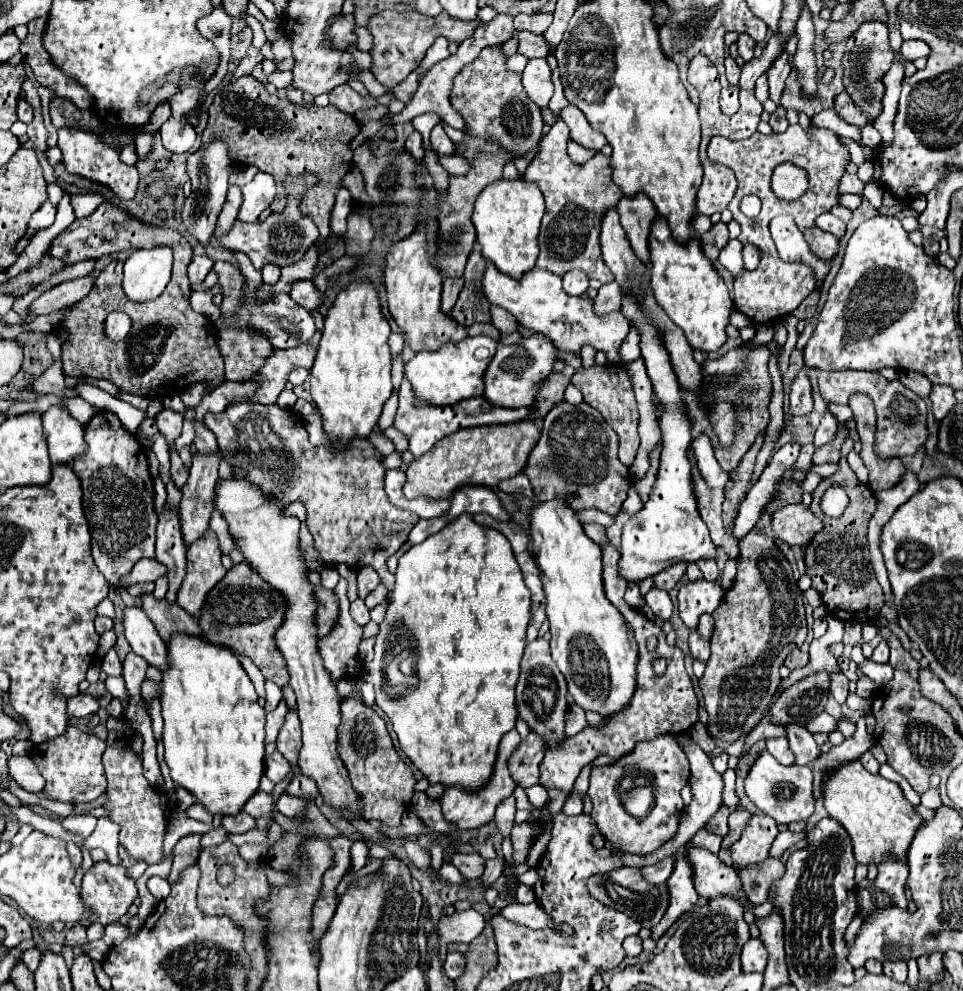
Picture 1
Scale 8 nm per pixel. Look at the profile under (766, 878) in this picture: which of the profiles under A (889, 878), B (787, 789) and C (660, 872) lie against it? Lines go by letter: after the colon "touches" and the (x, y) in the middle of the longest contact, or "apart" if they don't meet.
A: apart
B: apart
C: apart

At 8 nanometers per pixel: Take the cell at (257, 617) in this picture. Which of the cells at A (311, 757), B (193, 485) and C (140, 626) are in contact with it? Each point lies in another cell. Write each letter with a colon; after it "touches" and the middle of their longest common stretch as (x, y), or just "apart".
A: touches (282, 619)
B: apart
C: apart

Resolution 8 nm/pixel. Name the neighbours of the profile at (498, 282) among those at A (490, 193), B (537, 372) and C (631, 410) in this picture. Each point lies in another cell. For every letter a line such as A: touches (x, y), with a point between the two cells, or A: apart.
A: touches (507, 274)
B: touches (548, 337)
C: touches (616, 364)

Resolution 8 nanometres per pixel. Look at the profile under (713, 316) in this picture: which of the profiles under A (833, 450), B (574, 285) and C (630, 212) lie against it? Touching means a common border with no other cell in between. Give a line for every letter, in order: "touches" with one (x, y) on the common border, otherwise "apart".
A: apart
B: apart
C: touches (648, 242)

